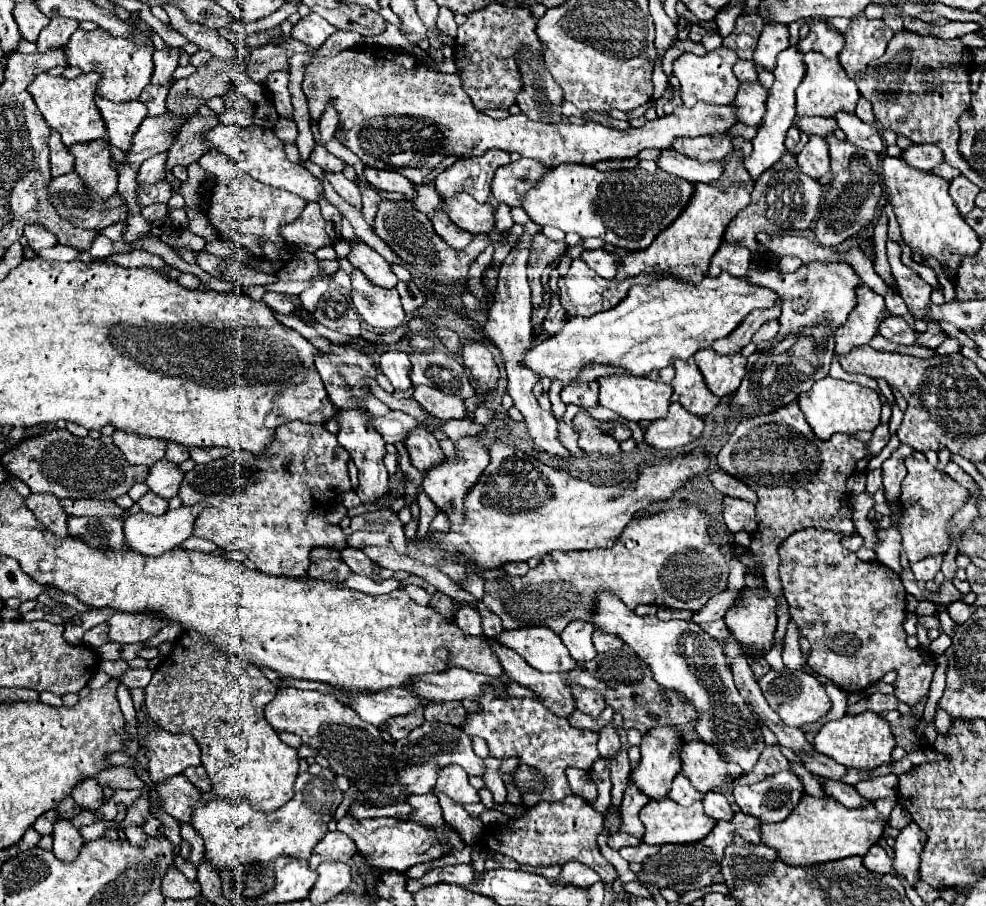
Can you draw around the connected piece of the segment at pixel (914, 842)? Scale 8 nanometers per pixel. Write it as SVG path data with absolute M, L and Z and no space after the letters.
M917 824L905 826L895 840L893 870L897 872L897 876L905 878L909 886L915 886L919 882L919 858L925 848L925 842L927 834Z

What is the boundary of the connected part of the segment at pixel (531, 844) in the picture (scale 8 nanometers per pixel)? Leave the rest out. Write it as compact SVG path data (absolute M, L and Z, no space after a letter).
M571 794L559 802L539 802L537 806L529 808L527 816L511 820L509 828L499 828L499 832L487 828L481 842L489 850L501 852L529 866L551 866L551 864L565 864L569 860L579 860L591 866L601 876L601 882L613 882L617 878L617 872L603 858L597 846L597 836L601 832L603 832L603 816L587 800L583 800L577 794Z

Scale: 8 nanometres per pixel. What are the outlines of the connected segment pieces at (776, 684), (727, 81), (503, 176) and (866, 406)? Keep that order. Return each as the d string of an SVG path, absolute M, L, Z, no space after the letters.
M769 670L765 676L761 676L757 680L767 704L779 714L779 718L783 720L785 726L805 726L811 722L821 720L829 708L831 708L831 700L825 692L825 686L821 682L817 682L811 674L807 672L799 672L799 670Z
M717 48L713 52L707 52L705 56L697 54L683 54L675 60L673 64L673 74L681 82L681 98L685 106L695 106L697 102L707 102L707 104L729 104L737 90L739 90L739 80L733 74L733 66L737 62L737 54L731 48Z
M519 158L511 164L499 166L491 182L491 192L499 202L505 202L507 206L521 206L519 196L531 190L545 170L547 168L531 158Z
M831 376L817 380L811 390L803 392L797 398L797 404L799 404L801 412L805 414L807 424L811 426L813 434L819 440L827 440L835 432L843 432L843 434L853 434L859 430L873 432L877 428L879 416L881 416L881 402L879 402L879 396L875 390L855 384L855 382L837 380Z

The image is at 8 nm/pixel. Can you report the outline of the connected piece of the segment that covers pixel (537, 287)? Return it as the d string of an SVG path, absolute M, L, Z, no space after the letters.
M539 278L529 280L531 288L531 302L533 309L538 309L542 305L543 288Z

